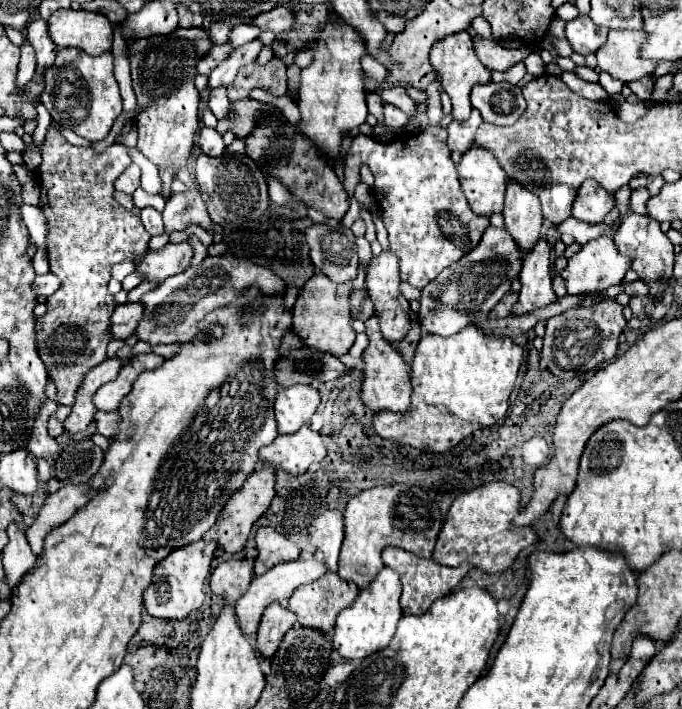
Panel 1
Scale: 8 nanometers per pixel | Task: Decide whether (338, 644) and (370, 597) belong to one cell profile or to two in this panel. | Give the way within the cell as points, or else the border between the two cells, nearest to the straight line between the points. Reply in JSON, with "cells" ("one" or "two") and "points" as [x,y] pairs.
{"cells":"one","points":[[336,643],[344,630],[359,606]]}

